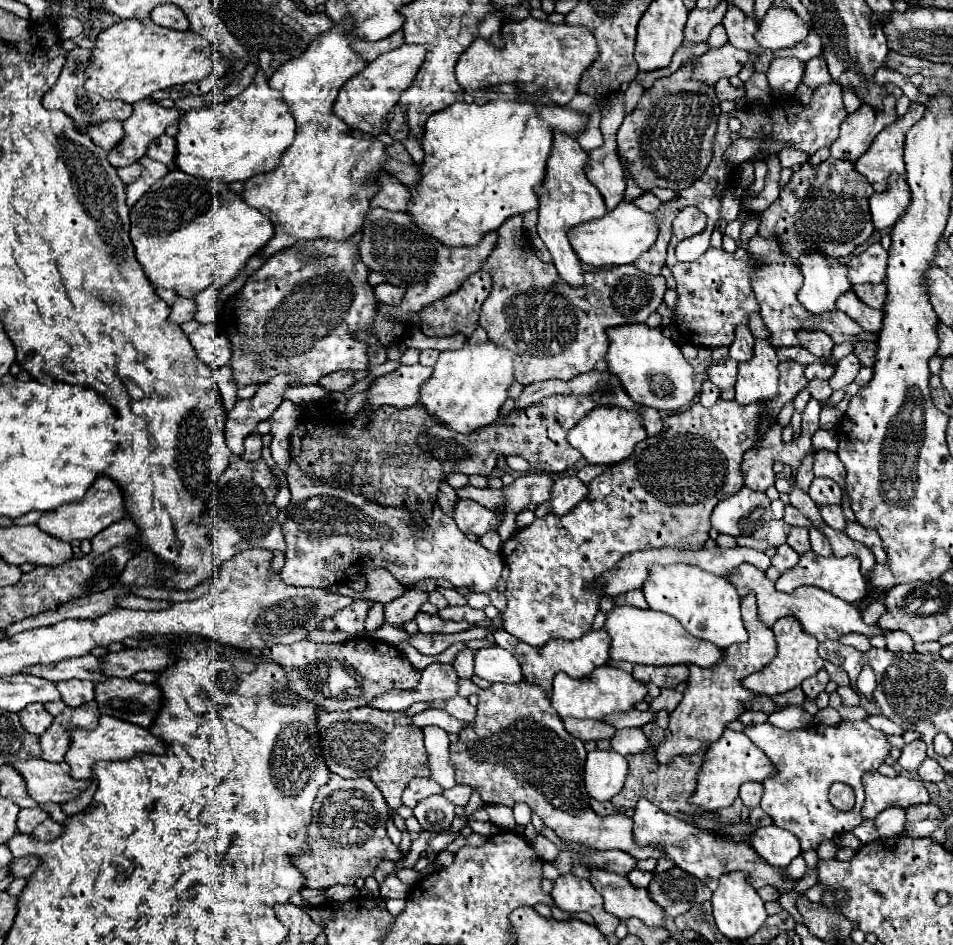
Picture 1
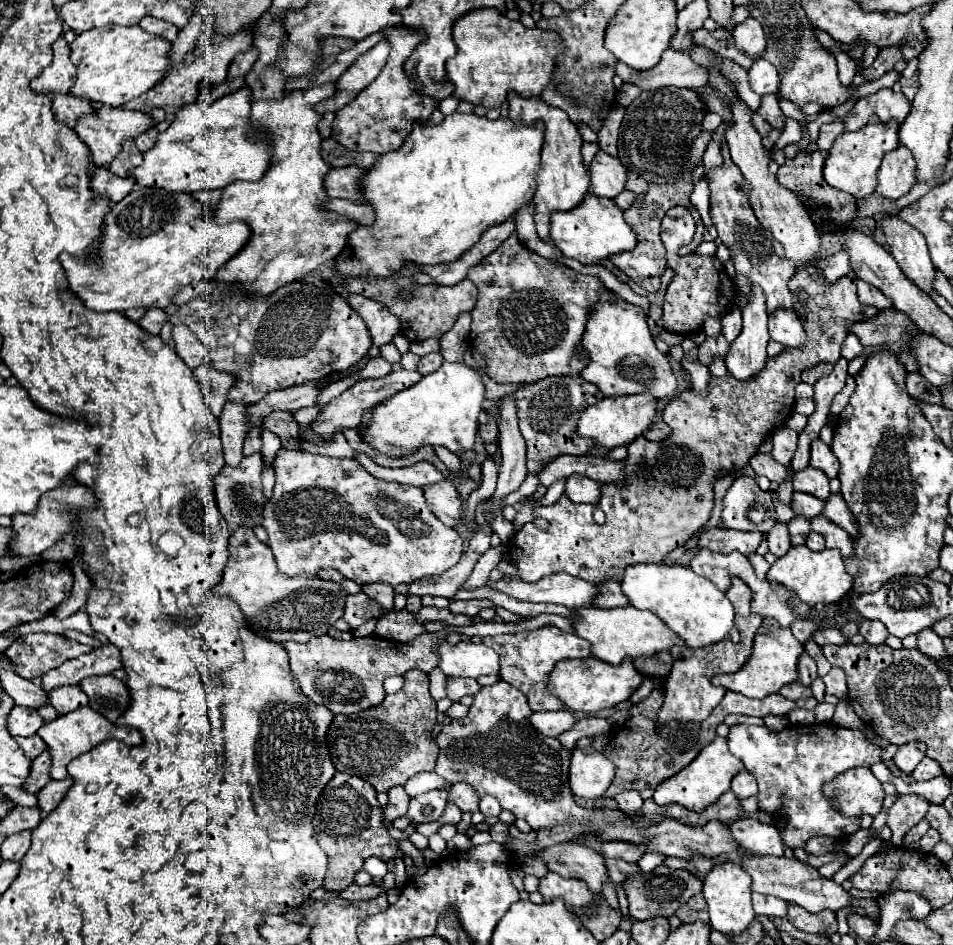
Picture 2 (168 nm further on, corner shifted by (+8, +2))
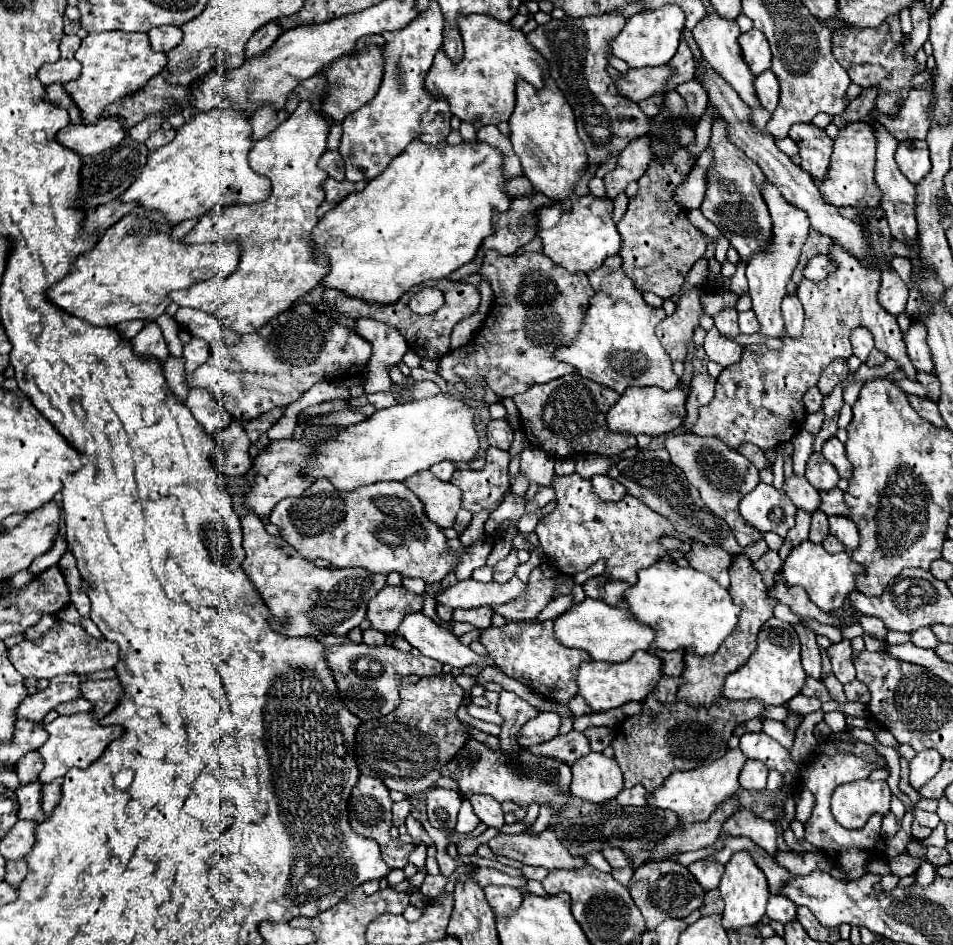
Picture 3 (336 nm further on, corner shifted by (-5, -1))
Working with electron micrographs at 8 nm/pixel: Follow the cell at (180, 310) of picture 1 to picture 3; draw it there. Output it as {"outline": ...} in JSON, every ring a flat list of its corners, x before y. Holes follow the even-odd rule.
{"outline":[[149,323,143,327,133,339,131,339,131,349,139,357,157,357,159,363,163,363,169,355,165,339,161,335,161,329,157,323]]}

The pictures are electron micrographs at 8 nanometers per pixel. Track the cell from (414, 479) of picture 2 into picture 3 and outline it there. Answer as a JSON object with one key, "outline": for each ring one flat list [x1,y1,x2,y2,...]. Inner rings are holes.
{"outline":[[441,461,441,463,433,465,431,471,433,471,433,475,439,477,441,481,449,481,449,477,451,477,453,471,455,471,455,465,453,465,451,461]]}

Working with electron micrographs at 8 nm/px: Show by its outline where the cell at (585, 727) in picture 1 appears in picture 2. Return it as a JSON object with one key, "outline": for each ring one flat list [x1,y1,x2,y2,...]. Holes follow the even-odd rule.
{"outline":[[568,710,532,714,532,726,536,726,542,734,548,734,548,736,558,736,562,732,568,732,574,724,576,724,576,718]]}

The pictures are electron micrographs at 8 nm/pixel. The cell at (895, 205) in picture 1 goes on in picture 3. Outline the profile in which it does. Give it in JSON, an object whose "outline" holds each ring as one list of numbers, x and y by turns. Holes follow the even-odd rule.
{"outline":[[901,141,895,153,895,161,901,173,917,185,931,171,927,141]]}

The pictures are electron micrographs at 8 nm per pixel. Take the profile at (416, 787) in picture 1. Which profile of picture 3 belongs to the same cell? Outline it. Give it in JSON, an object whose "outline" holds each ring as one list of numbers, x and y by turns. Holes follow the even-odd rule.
{"outline":[[405,799,401,803,393,803,393,825,403,825,409,813,411,813,409,799]]}

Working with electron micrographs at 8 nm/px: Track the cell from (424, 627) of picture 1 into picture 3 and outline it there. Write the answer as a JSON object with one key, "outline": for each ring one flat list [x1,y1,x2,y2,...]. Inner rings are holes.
{"outline":[[477,607,477,609,455,609,453,611,453,621,465,621,475,625,479,631,487,629,491,625,491,617,493,617,493,609,491,607]]}

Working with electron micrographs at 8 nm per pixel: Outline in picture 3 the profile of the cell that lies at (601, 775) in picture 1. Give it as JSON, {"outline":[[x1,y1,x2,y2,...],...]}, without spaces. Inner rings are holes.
{"outline":[[589,753,575,761,571,767,573,781,571,793,591,803,603,803,615,799,623,789,623,773,615,759,607,759,603,753]]}

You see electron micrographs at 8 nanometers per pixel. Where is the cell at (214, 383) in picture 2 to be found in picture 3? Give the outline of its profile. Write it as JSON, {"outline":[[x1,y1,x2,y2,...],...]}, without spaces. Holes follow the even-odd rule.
{"outline":[[191,389,189,397,185,399,185,405,189,407,201,429,209,435,221,431,231,423,229,415,225,415,225,409,221,409,221,405,217,405,217,401,213,401,203,389]]}

